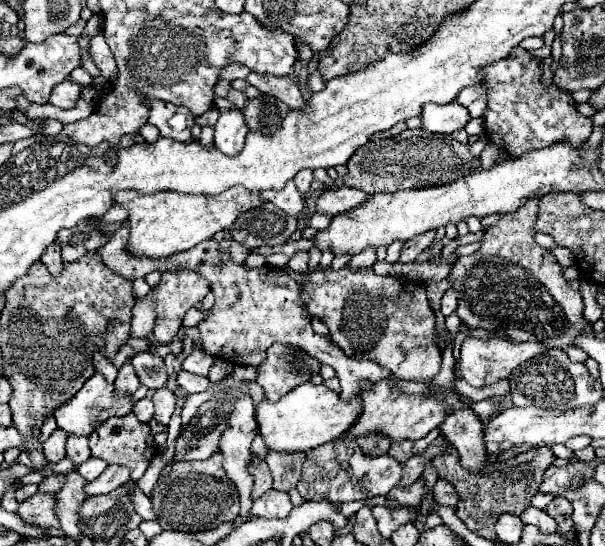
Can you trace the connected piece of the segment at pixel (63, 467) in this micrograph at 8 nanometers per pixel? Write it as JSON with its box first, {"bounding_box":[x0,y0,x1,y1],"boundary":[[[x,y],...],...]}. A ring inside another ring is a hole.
{"bounding_box":[39,456,76,476],"boundary":[[[66,456],[59,463],[49,463],[48,466],[44,468],[44,470],[39,470],[39,472],[41,474],[44,474],[44,476],[49,476],[53,473],[67,473],[70,470],[74,469],[76,469],[76,466],[72,462],[72,460],[70,460],[70,458]]]}

